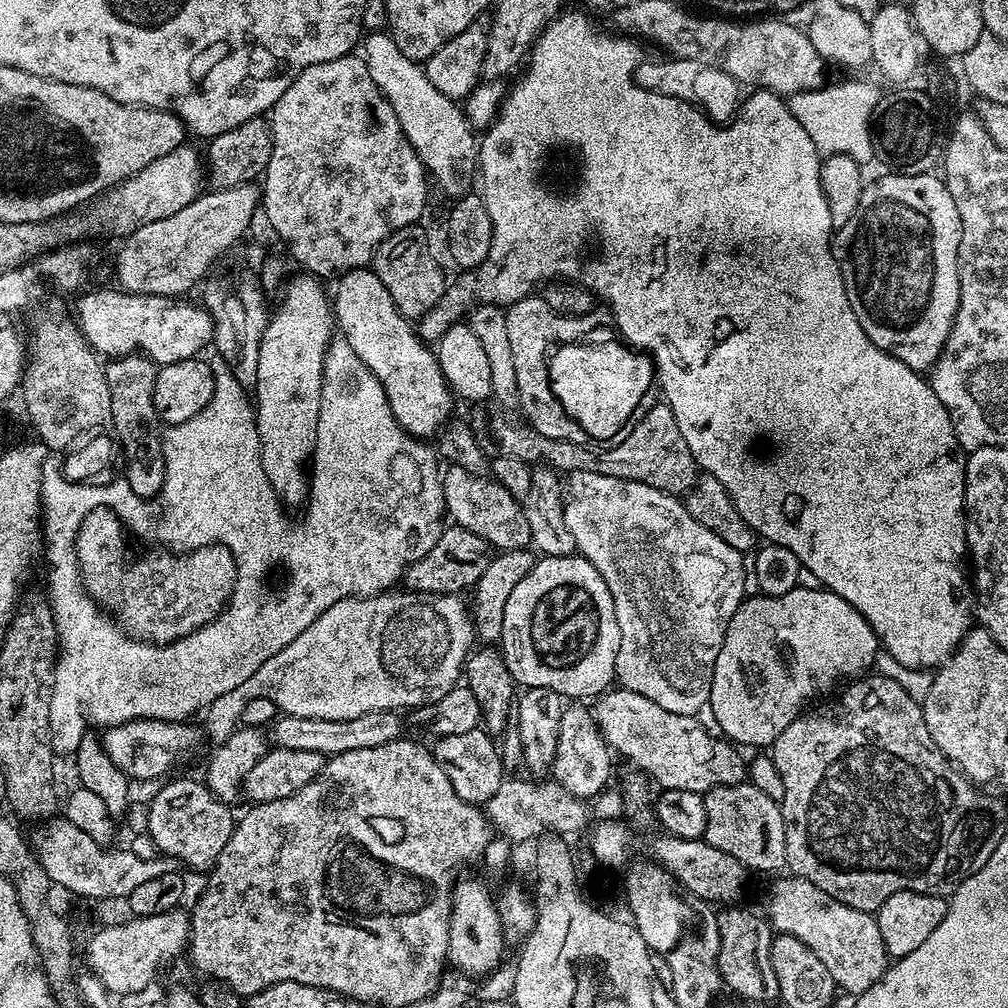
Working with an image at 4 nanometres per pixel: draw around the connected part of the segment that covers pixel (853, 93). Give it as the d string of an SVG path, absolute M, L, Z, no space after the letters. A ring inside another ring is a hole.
M836 84L823 88L812 88L809 92L798 92L787 97L788 108L802 122L802 130L810 134L810 142L824 156L833 156L836 152L854 160L867 162L873 159L872 147L872 111L880 101L881 89L872 84Z

